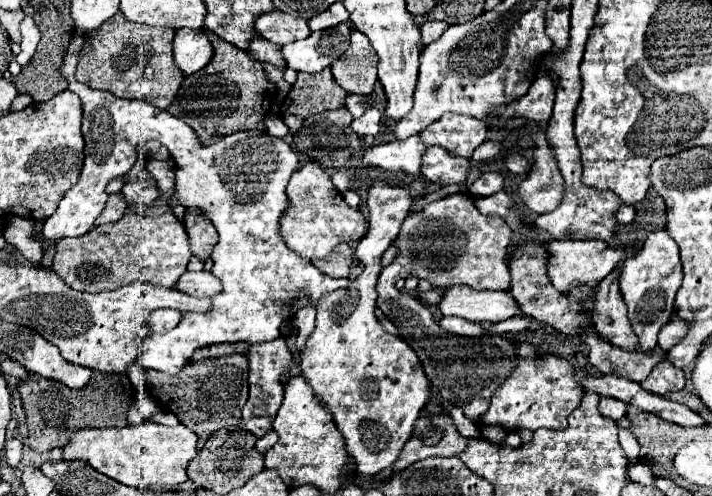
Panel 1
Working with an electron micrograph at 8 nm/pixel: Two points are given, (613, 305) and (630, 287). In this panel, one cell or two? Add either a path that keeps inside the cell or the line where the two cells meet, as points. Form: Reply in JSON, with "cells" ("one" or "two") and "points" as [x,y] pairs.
{"cells":"two","points":[[619,266],[620,291],[623,300],[627,305],[628,319],[631,328],[633,329],[634,335],[637,335],[638,338],[639,350]]}

